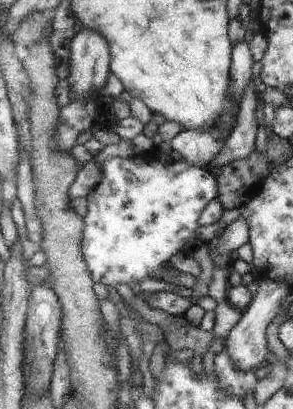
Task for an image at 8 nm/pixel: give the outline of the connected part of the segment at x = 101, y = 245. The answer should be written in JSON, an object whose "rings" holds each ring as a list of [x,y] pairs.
{"rings":[[[133,154],[132,157],[115,157],[109,161],[106,161],[103,167],[104,177],[88,197],[89,205],[88,215],[86,216],[87,226],[83,237],[83,250],[96,282],[102,282],[105,285],[115,287],[114,285],[116,283],[127,283],[128,285],[134,285],[134,283],[138,283],[139,285],[140,281],[142,281],[142,279],[146,279],[146,277],[161,280],[162,278],[157,278],[155,275],[160,275],[160,273],[162,273],[166,267],[172,267],[170,265],[170,261],[172,261],[172,257],[174,257],[176,253],[180,253],[180,251],[185,253],[182,249],[188,245],[188,241],[190,241],[192,237],[197,238],[196,232],[198,232],[198,229],[200,229],[200,217],[202,217],[204,209],[206,209],[206,207],[208,207],[208,205],[210,205],[214,199],[219,197],[219,178],[217,178],[215,174],[210,172],[206,167],[197,166],[196,164],[191,164],[188,161],[174,161],[168,165],[164,165],[164,163],[160,163],[160,161],[158,161],[158,159],[155,157],[148,161],[146,156],[147,154],[143,155],[142,157]]]}

